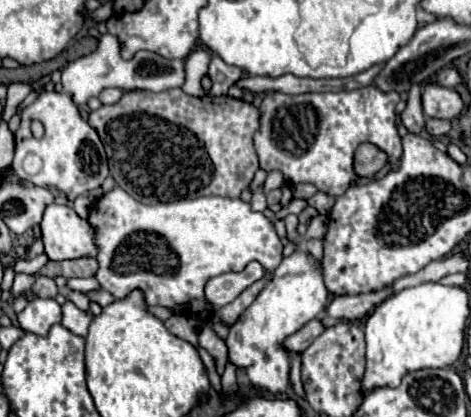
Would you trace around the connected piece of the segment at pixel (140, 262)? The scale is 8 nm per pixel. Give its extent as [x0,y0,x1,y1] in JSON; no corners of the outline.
[87,187,283,317]

